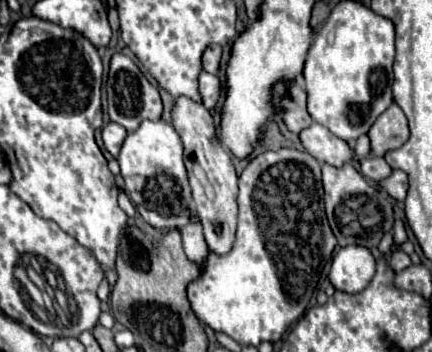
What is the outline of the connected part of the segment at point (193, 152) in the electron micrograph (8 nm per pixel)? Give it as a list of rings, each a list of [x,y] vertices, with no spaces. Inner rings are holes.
[[[178,97],[172,109],[172,125],[184,143],[184,165],[188,169],[196,213],[204,227],[204,239],[210,251],[224,255],[230,251],[234,243],[236,215],[238,215],[238,205],[236,205],[238,183],[230,153],[218,141],[214,117],[208,113],[208,109],[202,103],[196,103],[188,97]]]

